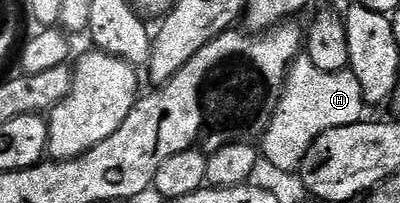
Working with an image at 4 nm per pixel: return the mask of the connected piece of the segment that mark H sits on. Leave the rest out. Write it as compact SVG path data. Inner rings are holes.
M301 56L288 67L284 90L270 124L264 129L262 156L277 168L299 171L310 144L314 144L318 136L330 132L330 128L342 128L361 121L365 117L364 110L362 84L358 84L358 76L354 76L352 69L322 72L322 68L314 68L308 57Z

